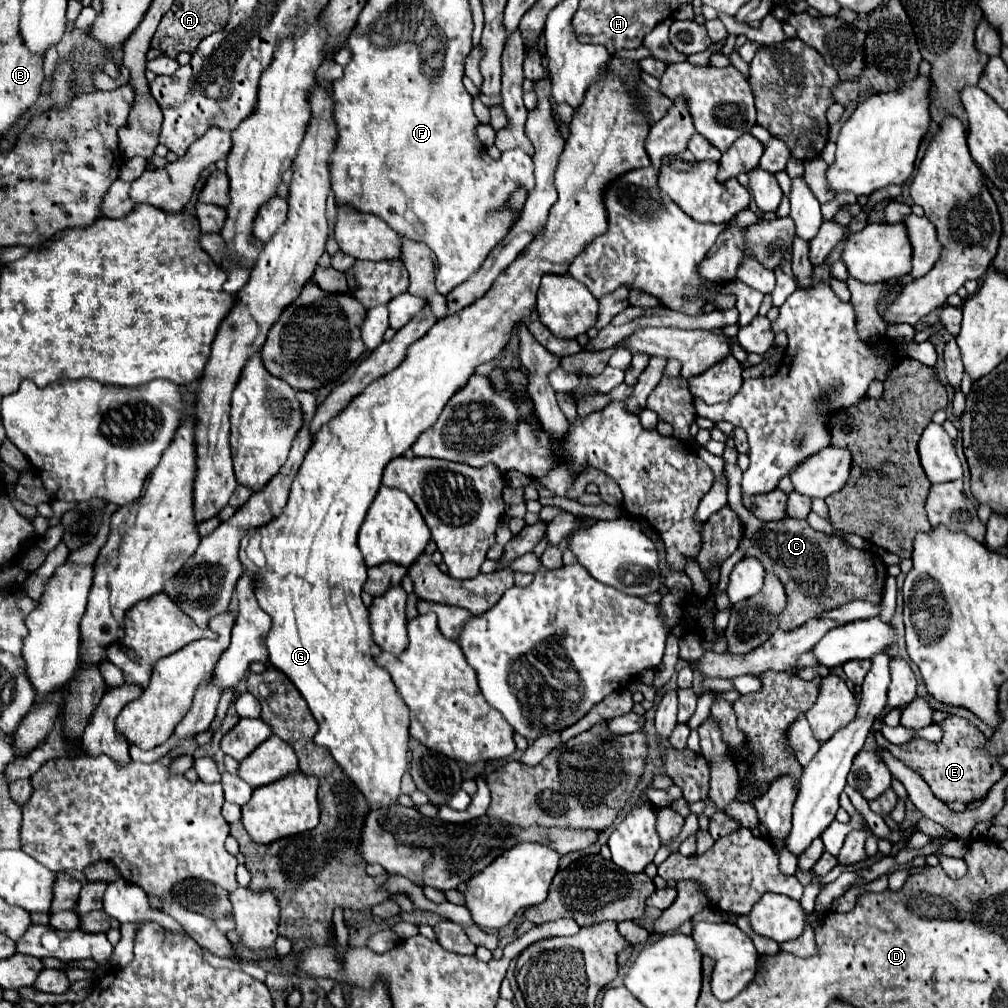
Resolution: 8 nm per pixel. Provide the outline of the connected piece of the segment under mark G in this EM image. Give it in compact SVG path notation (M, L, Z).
M611 56L605 74L587 88L585 100L575 110L569 124L569 138L559 156L555 174L559 200L549 212L545 232L541 232L541 236L535 236L533 244L529 244L529 248L525 248L525 252L521 252L521 256L517 256L517 260L509 264L501 276L497 276L481 300L475 300L455 316L439 320L421 340L409 346L407 358L399 368L385 374L385 378L371 382L341 412L341 416L335 416L317 432L315 442L295 476L283 514L269 524L251 530L241 540L239 560L247 572L261 576L255 594L261 608L273 618L271 630L265 638L269 660L297 686L311 714L315 716L319 724L319 730L313 738L315 744L329 748L331 756L341 764L345 774L367 796L371 808L389 806L391 796L401 794L401 776L409 768L409 710L397 694L391 676L375 664L375 657L382 651L371 642L369 612L361 602L361 590L367 580L367 566L363 562L361 550L357 548L357 532L365 520L369 504L379 492L381 474L387 462L403 456L405 450L409 450L419 438L419 434L437 422L443 406L461 386L469 382L469 376L475 374L475 368L479 364L493 360L505 350L515 326L535 310L535 294L541 278L545 274L567 274L569 264L575 260L575 256L597 236L607 232L603 192L609 182L629 170L651 166L651 160L645 152L645 138L653 124L653 118L635 92L641 72L643 70L639 62Z

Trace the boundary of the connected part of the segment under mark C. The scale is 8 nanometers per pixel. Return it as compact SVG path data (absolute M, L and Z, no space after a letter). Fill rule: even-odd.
M727 464L729 478L729 506L739 514L745 524L745 538L741 548L747 556L757 558L767 572L773 572L785 584L789 602L779 614L779 628L793 630L825 610L833 610L853 600L881 602L887 568L873 552L857 550L845 540L813 530L805 520L783 518L779 522L761 522L741 504L741 476L739 466Z

